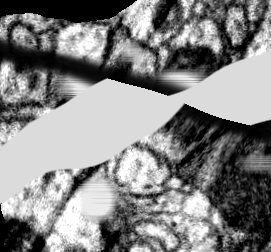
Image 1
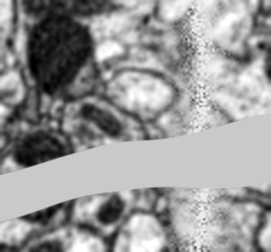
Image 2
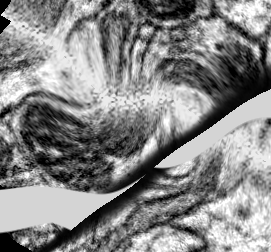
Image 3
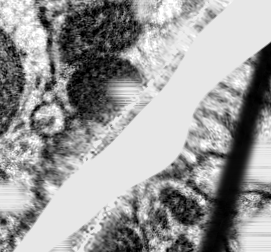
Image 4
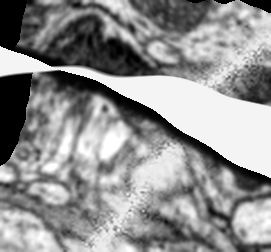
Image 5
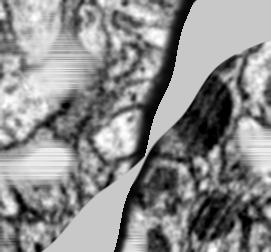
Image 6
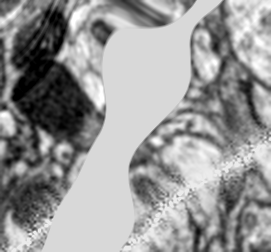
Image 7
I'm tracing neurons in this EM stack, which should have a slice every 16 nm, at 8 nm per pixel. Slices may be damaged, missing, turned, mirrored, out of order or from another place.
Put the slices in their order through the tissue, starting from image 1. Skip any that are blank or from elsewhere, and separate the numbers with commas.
1, 6, 7, 5, 2, 4, 3

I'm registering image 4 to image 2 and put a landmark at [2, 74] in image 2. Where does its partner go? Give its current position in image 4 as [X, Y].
[39, 107]

